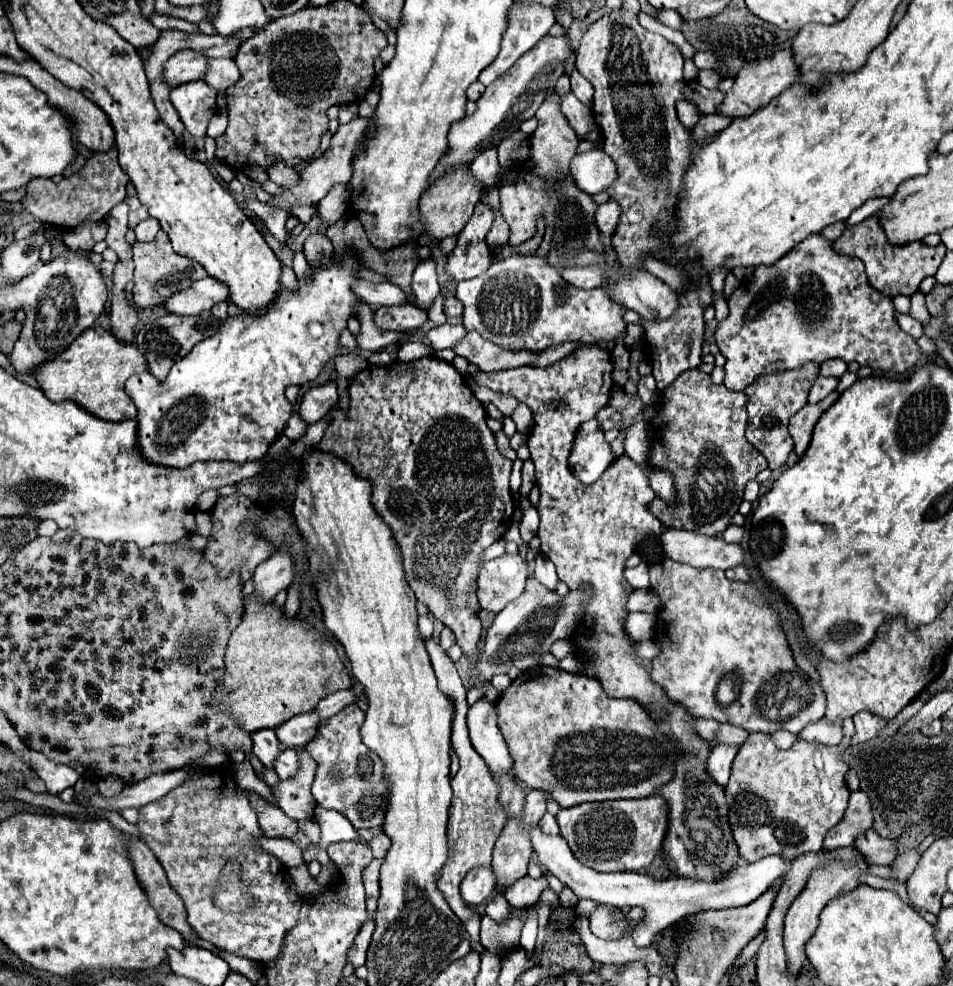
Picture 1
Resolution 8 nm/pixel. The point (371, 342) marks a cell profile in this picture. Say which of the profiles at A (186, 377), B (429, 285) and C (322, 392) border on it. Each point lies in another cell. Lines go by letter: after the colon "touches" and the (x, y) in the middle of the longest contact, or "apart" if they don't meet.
A: touches (355, 308)
B: apart
C: apart

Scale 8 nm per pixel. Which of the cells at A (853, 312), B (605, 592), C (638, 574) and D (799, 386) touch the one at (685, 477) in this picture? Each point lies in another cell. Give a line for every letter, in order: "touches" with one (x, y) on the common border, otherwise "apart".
A: touches (730, 389)
B: touches (654, 514)
C: apart
D: touches (748, 440)

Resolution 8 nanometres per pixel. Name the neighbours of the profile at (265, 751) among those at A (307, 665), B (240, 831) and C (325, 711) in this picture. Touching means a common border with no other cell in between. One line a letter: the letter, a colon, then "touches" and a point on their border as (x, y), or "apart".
A: touches (262, 729)
B: apart
C: apart

